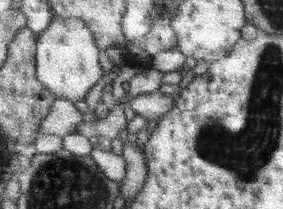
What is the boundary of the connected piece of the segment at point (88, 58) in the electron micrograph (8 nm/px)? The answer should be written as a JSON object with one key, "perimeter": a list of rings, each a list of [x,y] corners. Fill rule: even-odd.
{"perimeter":[[[56,16],[53,19],[52,25],[43,31],[39,37],[39,48],[37,53],[38,77],[43,81],[59,98],[73,101],[76,104],[81,104],[80,100],[84,98],[94,85],[98,85],[98,81],[110,71],[104,71],[102,63],[100,63],[100,48],[97,42],[97,37],[94,35],[93,29],[79,17],[64,17]]]}

